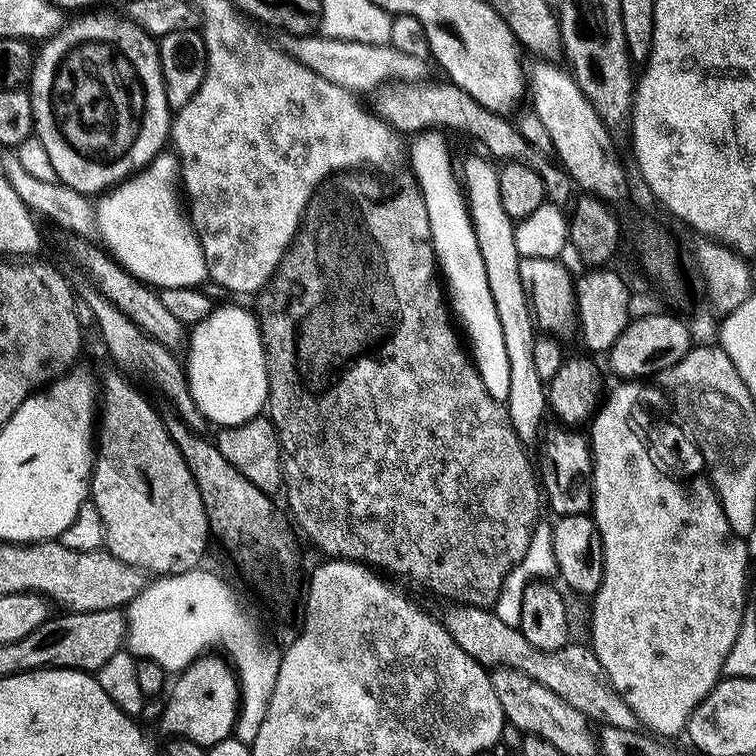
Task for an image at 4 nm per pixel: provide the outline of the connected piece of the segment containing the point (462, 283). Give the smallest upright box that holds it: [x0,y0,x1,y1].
[410,130,510,402]

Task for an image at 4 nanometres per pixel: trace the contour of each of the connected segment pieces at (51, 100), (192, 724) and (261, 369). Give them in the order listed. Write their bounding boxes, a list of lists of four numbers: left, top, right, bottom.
[[26,11,170,198],[162,654,240,746],[186,311,268,425]]

